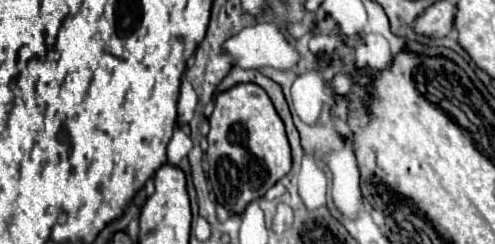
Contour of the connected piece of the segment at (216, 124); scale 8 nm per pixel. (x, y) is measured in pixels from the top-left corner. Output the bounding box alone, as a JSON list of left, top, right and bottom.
[206,83,292,215]

